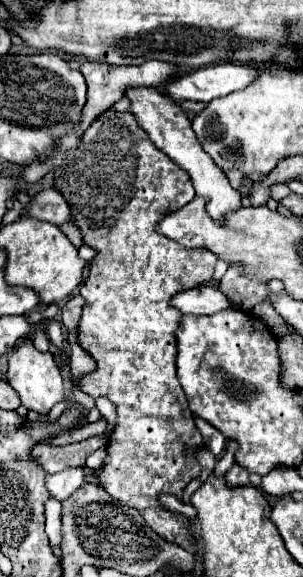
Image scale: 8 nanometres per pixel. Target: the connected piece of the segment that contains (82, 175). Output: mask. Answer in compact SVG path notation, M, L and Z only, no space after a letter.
M106 110L106 114L102 114L102 118L98 118L84 132L76 150L70 150L68 164L64 162L58 170L54 170L54 178L54 188L70 204L70 222L74 222L82 232L82 242L96 250L96 256L90 262L88 278L80 286L84 308L82 318L78 320L78 344L94 358L96 368L76 382L80 390L94 400L104 396L116 404L118 414L106 446L106 458L98 470L92 470L92 474L110 496L136 508L146 524L166 542L178 544L190 554L196 554L198 546L190 530L190 520L182 514L166 510L160 504L162 494L180 498L186 484L200 474L200 466L192 456L202 446L202 436L196 430L194 416L190 416L186 394L176 378L174 328L178 328L176 324L182 314L176 308L170 308L168 302L174 294L208 282L218 260L212 252L202 248L188 250L156 232L158 222L168 210L182 208L194 198L192 180L186 170L174 164L150 142L130 112L114 110Z

